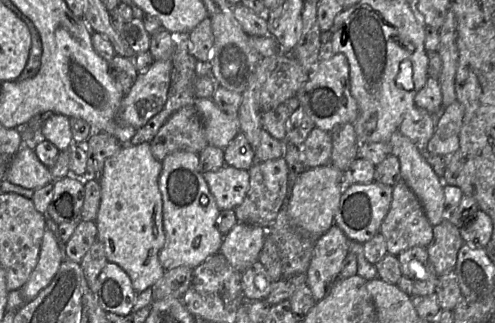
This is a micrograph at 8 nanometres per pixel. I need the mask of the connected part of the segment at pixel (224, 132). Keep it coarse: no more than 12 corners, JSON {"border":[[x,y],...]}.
{"border":[[195,98],[208,144],[224,150],[240,132],[238,115]]}

